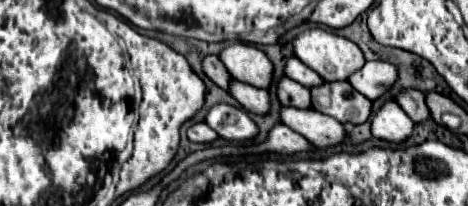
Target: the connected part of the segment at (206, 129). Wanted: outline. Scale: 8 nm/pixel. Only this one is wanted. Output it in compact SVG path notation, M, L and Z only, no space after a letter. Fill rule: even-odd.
M206 122L192 124L186 134L188 134L188 138L190 138L192 142L212 142L214 138L218 138L218 134L216 134Z

